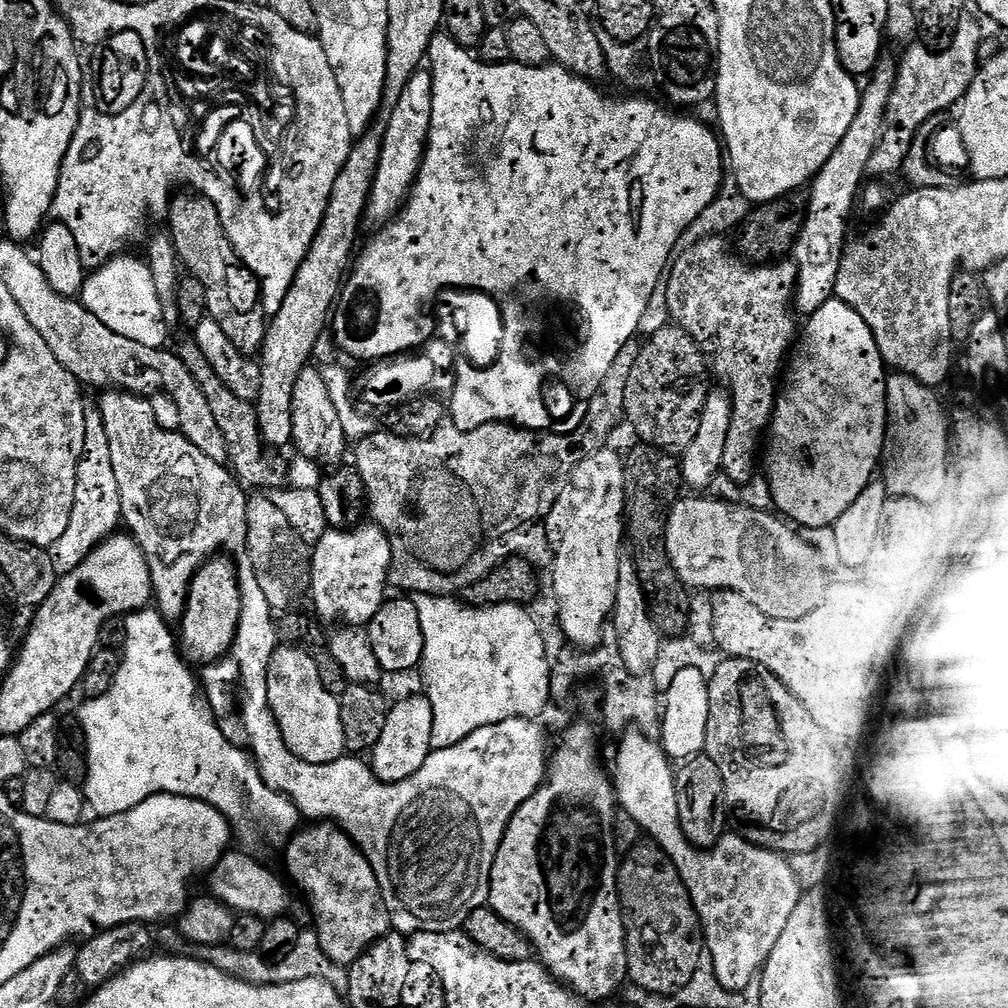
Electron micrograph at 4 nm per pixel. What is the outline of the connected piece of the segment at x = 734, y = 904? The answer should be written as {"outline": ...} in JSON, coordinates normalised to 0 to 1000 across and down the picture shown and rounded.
{"outline":[[[633,724],[620,725],[615,731],[615,739],[611,742],[611,759],[605,762],[605,774],[614,801],[629,812],[629,815],[633,815],[642,828],[644,825],[648,829],[644,830],[652,841],[663,848],[673,863],[694,912],[700,944],[707,950],[707,966],[720,983],[735,985],[757,961],[764,950],[764,942],[768,942],[776,923],[780,921],[780,915],[784,915],[784,907],[788,907],[788,899],[792,899],[796,888],[795,877],[783,854],[775,846],[748,839],[733,827],[719,827],[707,841],[701,843],[687,840],[675,822],[669,762],[659,749],[658,741],[650,733],[642,734],[645,732]]]}

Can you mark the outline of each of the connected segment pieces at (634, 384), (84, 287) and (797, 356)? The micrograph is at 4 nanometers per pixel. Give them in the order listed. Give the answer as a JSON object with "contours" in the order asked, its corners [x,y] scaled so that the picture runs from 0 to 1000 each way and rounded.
{"contours":[[[[664,323],[638,338],[625,379],[621,379],[619,412],[638,439],[668,450],[678,450],[690,430],[688,418],[698,405],[700,355],[676,325]]],[[[125,242],[113,245],[100,260],[86,267],[78,279],[77,297],[109,331],[133,339],[150,349],[162,342],[161,323],[155,314],[153,291],[149,286],[149,272],[145,272],[145,260],[138,249],[130,250]]],[[[828,296],[820,298],[818,302],[812,304],[812,308],[805,311],[801,317],[802,322],[799,325],[797,322],[796,332],[781,358],[780,372],[777,374],[776,384],[770,394],[770,404],[766,407],[764,428],[760,433],[760,440],[762,437],[760,475],[763,486],[766,488],[766,499],[769,507],[775,513],[781,514],[787,521],[795,520],[798,526],[817,526],[828,520],[831,514],[835,514],[835,510],[839,510],[839,506],[845,501],[847,494],[851,494],[851,490],[855,490],[855,486],[866,479],[865,467],[868,464],[870,467],[871,461],[874,459],[879,432],[879,362],[877,356],[873,353],[871,343],[867,339],[867,331],[863,327],[863,323],[859,323],[859,319],[855,319],[852,312],[843,308],[843,304],[839,304],[834,298]]]]}

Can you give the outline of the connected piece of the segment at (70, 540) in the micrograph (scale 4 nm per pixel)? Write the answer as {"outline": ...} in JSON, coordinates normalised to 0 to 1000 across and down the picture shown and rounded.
{"outline":[[[80,400],[79,414],[81,415],[81,442],[77,446],[77,458],[71,475],[73,506],[69,510],[69,522],[65,522],[65,530],[62,530],[57,540],[46,549],[52,566],[57,569],[68,567],[94,542],[95,536],[108,528],[120,515],[119,491],[109,466],[105,438],[100,433],[93,431],[90,400]]]}

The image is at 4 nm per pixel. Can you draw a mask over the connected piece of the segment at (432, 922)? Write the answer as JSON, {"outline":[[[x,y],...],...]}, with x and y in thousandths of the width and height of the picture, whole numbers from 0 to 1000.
{"outline":[[[239,578],[236,633],[226,651],[206,672],[211,671],[204,675],[212,716],[223,730],[252,739],[261,761],[268,767],[269,773],[288,788],[299,811],[328,811],[349,816],[347,821],[351,832],[357,838],[375,883],[375,895],[385,920],[384,928],[390,934],[404,935],[411,929],[438,929],[439,925],[459,922],[462,911],[470,907],[470,903],[484,897],[488,856],[492,853],[492,844],[496,841],[504,814],[514,800],[518,800],[518,796],[531,788],[540,776],[545,742],[535,717],[526,714],[494,716],[490,720],[478,720],[478,724],[470,724],[470,729],[454,740],[422,745],[415,764],[411,764],[403,776],[385,785],[367,784],[362,771],[358,767],[356,770],[347,759],[340,756],[323,760],[304,760],[292,756],[275,738],[264,708],[262,662],[272,632],[270,619],[266,616],[266,603],[262,598],[263,592],[253,579]]]}

